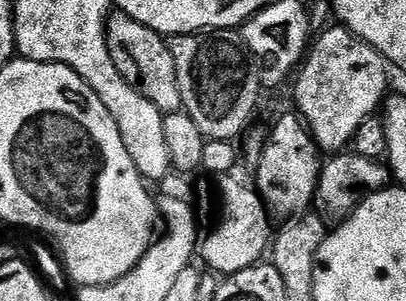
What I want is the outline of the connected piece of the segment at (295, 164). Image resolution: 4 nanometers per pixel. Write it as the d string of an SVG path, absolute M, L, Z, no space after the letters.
M291 114L284 115L276 124L271 124L262 161L254 169L255 190L264 207L271 213L273 211L280 221L299 216L313 206L322 166L322 152L304 126L304 120L299 114Z

